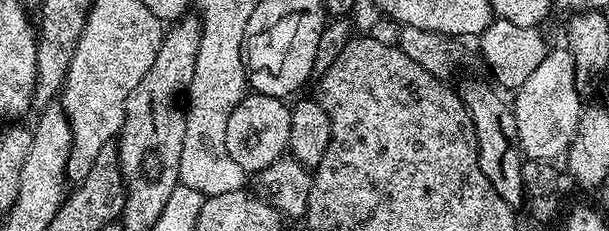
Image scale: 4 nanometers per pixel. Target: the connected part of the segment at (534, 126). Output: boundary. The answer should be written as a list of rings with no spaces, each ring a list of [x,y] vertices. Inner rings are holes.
[[[560,45],[560,48],[556,49],[556,47],[551,48],[547,55],[545,55],[541,61],[541,63],[527,76],[526,81],[519,86],[517,90],[515,90],[514,96],[515,99],[512,99],[512,106],[515,111],[515,121],[518,123],[518,135],[519,135],[519,143],[520,148],[525,153],[525,156],[529,160],[537,160],[537,161],[546,161],[546,160],[557,160],[556,157],[560,156],[560,158],[565,154],[571,145],[573,139],[576,137],[577,128],[580,125],[580,117],[584,110],[584,101],[580,96],[580,92],[577,90],[576,85],[576,71],[574,65],[574,57],[571,52],[565,47]]]

